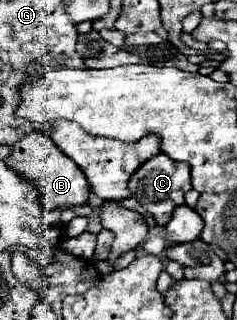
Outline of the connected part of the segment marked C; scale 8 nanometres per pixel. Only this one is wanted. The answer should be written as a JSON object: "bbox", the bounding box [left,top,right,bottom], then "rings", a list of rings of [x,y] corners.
{"bbox":[129,153,191,225],"rings":[[[165,153],[145,161],[129,179],[131,197],[141,203],[157,221],[157,225],[167,225],[171,213],[177,205],[185,205],[185,193],[191,189],[191,171],[187,163],[179,163],[169,159]]]}

